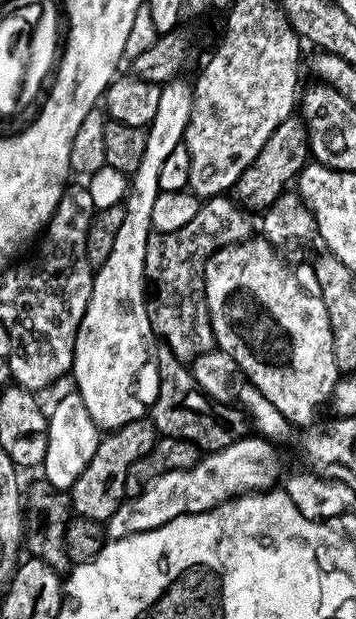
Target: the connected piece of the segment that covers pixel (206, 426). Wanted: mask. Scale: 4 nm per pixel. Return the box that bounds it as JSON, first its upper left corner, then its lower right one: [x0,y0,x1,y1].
[148,345,251,453]

